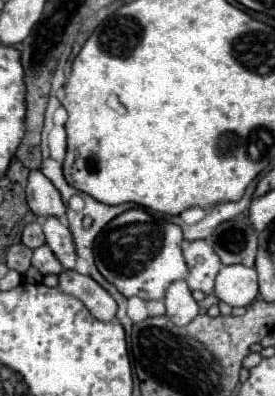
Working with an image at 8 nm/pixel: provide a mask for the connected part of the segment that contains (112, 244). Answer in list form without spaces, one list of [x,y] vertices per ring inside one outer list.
[[[131,208],[127,212],[123,212],[121,216],[113,218],[97,236],[95,240],[95,264],[99,268],[99,272],[103,274],[103,278],[107,282],[111,282],[123,296],[139,296],[143,300],[163,300],[165,298],[165,290],[171,282],[175,280],[187,280],[189,270],[187,264],[183,260],[181,254],[181,242],[183,242],[183,232],[177,224],[159,218],[147,210],[141,208]]]

